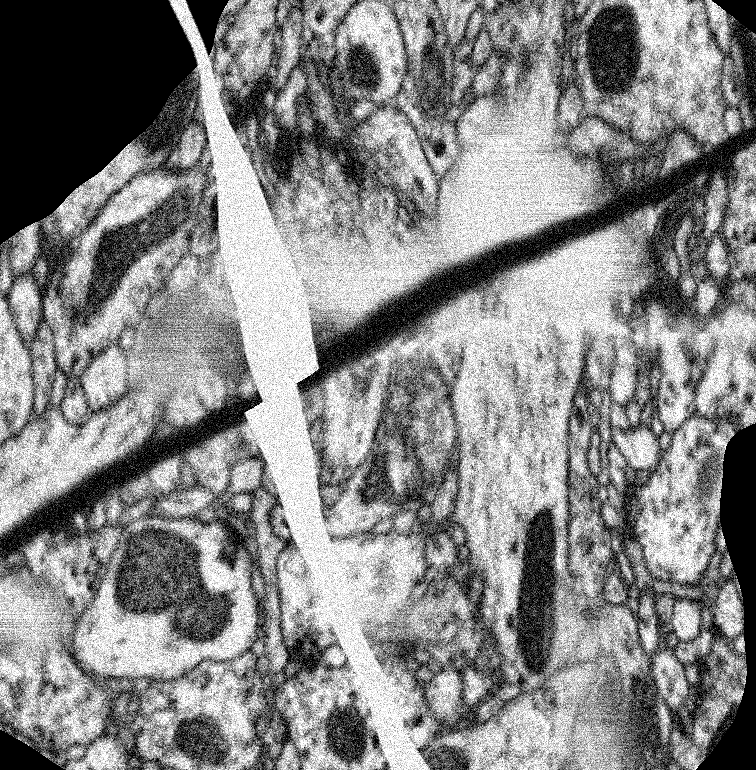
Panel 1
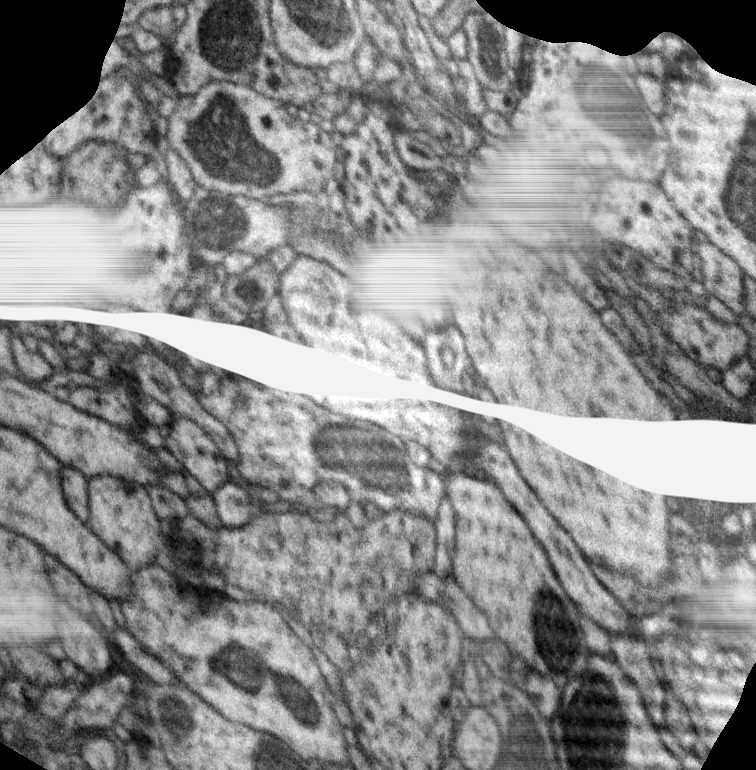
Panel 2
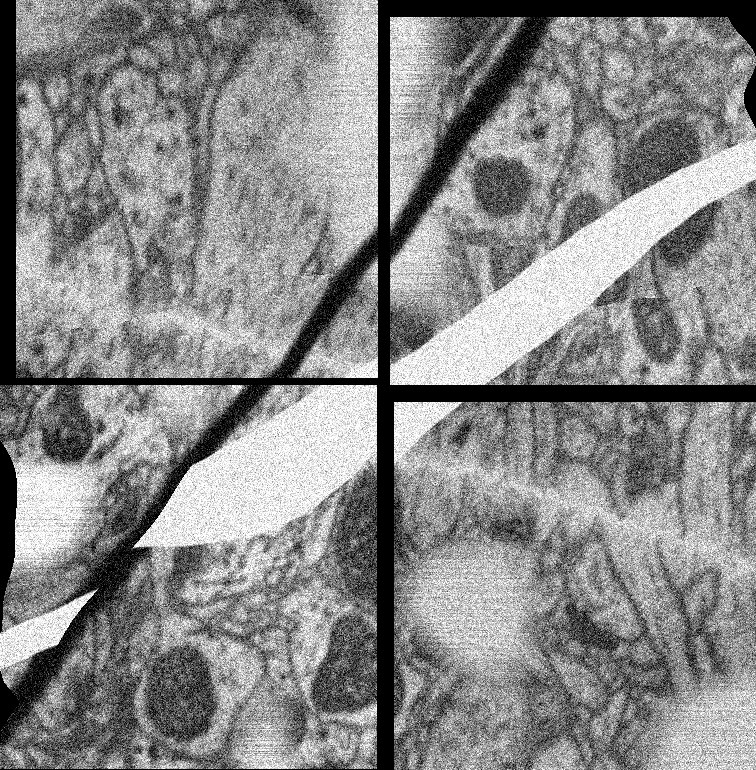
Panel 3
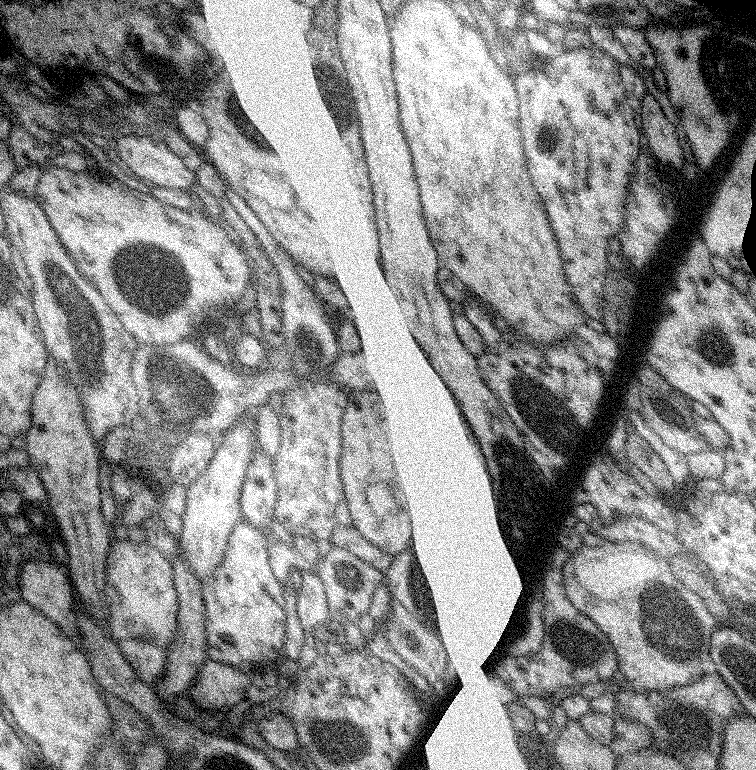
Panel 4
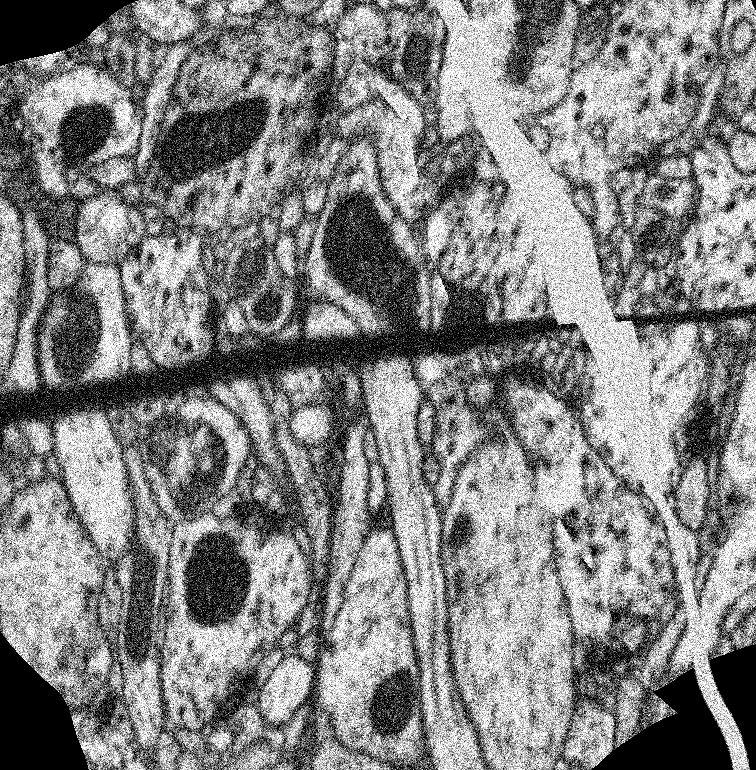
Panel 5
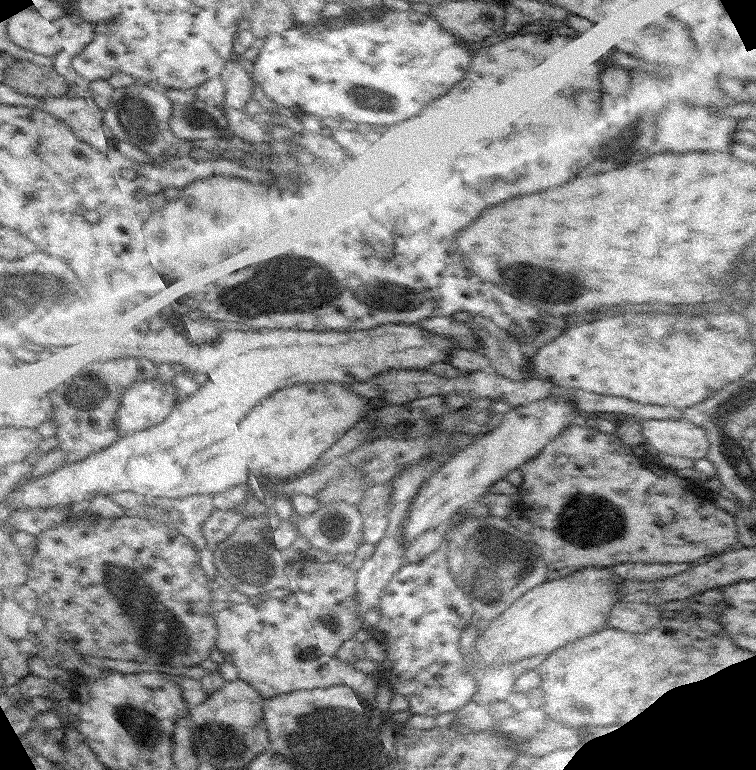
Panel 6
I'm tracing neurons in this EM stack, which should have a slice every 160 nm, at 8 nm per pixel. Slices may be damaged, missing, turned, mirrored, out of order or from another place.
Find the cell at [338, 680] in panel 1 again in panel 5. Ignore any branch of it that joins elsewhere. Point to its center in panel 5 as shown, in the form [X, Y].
[406, 45]

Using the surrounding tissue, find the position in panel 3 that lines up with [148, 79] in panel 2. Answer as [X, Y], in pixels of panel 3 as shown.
[357, 763]

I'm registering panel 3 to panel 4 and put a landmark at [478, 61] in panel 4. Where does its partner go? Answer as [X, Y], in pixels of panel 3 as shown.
[247, 54]

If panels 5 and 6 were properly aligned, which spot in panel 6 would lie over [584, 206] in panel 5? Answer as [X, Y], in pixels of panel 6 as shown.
[163, 197]

